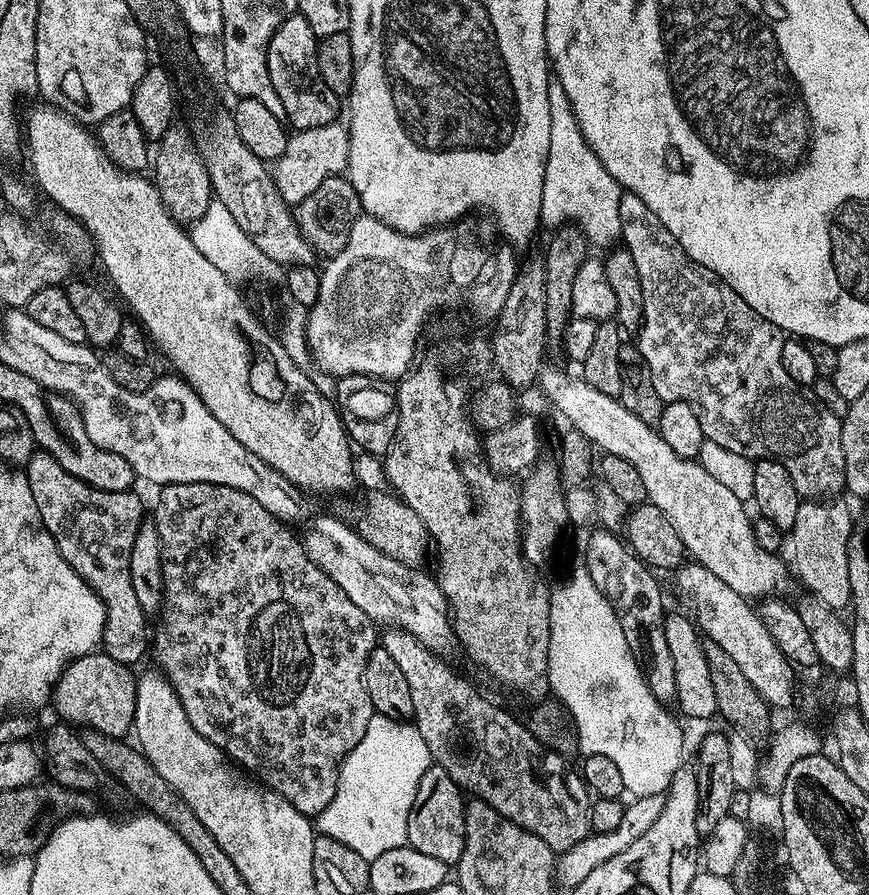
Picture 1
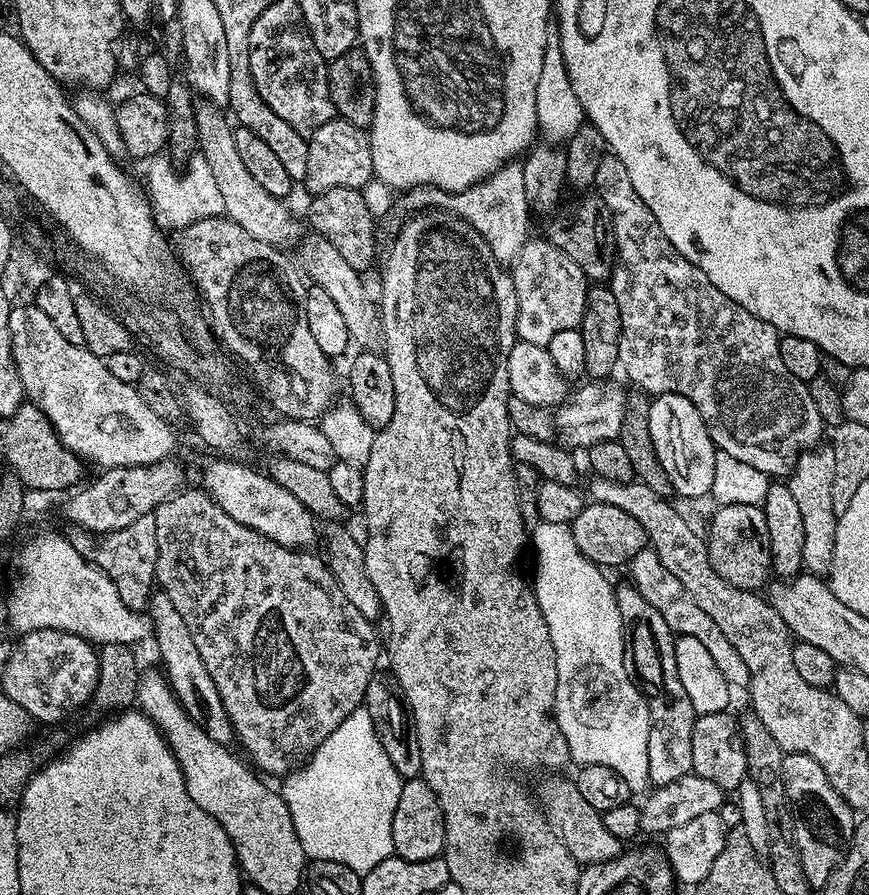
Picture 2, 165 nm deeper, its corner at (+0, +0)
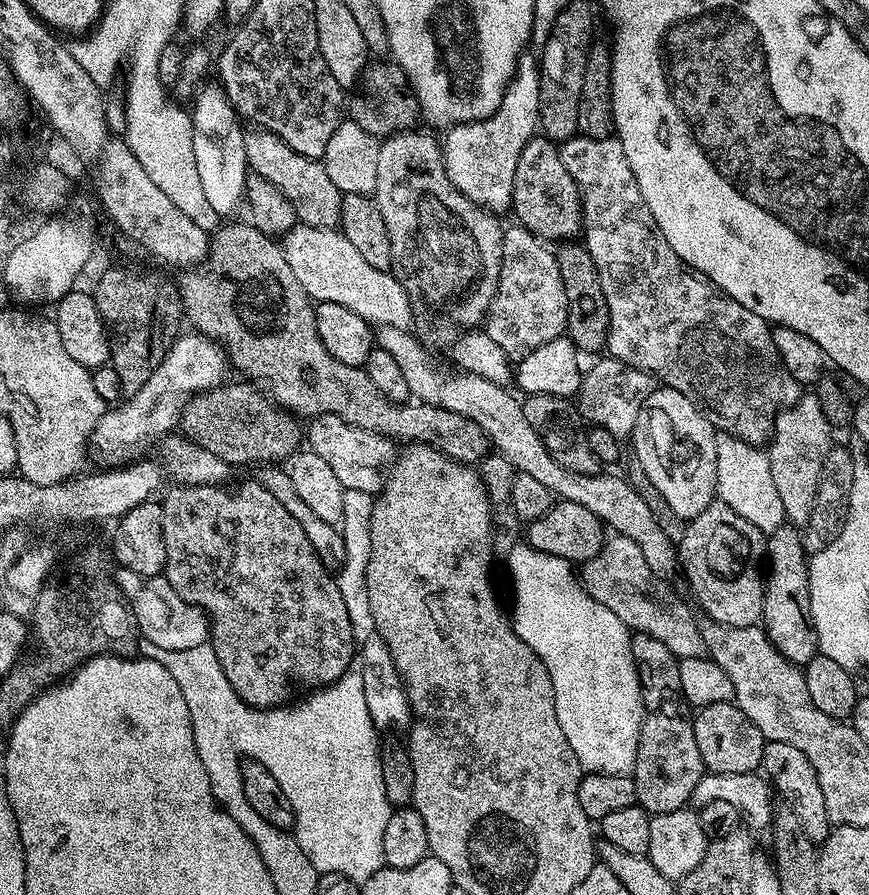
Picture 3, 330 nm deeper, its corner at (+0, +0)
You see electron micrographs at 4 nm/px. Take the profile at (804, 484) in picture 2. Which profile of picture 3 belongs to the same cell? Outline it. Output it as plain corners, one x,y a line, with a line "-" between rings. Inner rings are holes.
801,394
796,402
778,413
772,424
772,438
766,448
770,458
770,475
774,477
774,487
778,490
778,498
782,498
782,510
787,523
793,526
807,524
810,510
814,510
814,498
822,474
822,462
829,450
834,447
832,435
834,435
834,429
826,422
826,414
822,414
822,405
815,394

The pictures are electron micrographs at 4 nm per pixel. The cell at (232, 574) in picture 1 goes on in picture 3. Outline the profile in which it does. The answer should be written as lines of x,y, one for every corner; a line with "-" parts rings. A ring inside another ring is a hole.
256,478
246,481
237,492
227,492
227,487
214,484
180,484
172,487
176,488
170,489
160,504
162,538
166,542
166,562
162,575
168,579
170,586
174,586
178,598
208,613
212,649
214,654
218,654
218,662
222,666
222,674
226,674
226,682
230,682
230,686
237,694
253,708
270,708
289,699
288,683
291,680
316,684
312,686
327,686
349,671
351,664
348,663
351,660
353,663
354,660
354,639
346,605
342,602
338,586
333,580
333,573
329,571
324,561
318,558
314,546
310,546
310,538
306,538
306,530
302,530
298,518
294,518
294,514
290,514
290,510
286,510
286,506
282,506
282,502
278,502
278,498
274,498
274,494
263,488

